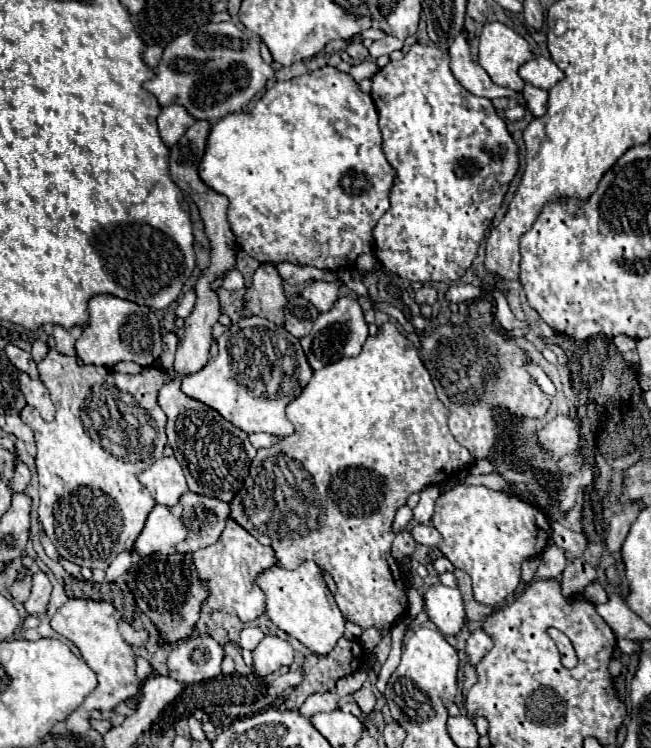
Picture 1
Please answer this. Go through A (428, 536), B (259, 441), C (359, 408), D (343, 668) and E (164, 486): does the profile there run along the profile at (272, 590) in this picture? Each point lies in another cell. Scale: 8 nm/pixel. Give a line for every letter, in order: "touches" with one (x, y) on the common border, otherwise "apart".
A: apart
B: apart
C: touches (300, 564)
D: touches (327, 653)
E: apart

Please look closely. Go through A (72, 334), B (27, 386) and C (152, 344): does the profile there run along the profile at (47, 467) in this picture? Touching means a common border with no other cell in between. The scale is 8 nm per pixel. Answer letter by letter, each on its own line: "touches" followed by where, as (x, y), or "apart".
A: touches (64, 354)
B: touches (51, 400)
C: touches (93, 364)

